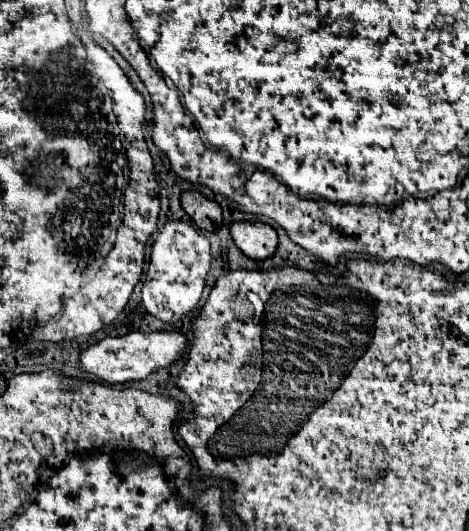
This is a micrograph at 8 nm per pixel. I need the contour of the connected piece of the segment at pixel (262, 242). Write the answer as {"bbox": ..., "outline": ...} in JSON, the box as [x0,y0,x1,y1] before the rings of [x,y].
{"bbox":[231,221,279,261],"outline":[[[237,221],[231,225],[231,235],[237,247],[253,261],[273,257],[279,245],[277,231],[261,221]]]}

